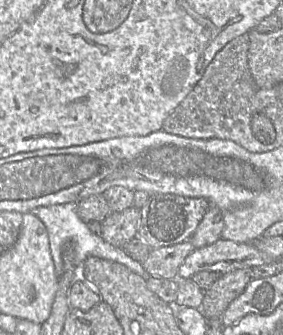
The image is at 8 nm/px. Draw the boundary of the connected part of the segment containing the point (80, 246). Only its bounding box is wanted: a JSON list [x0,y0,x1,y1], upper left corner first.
[30,202,150,278]

